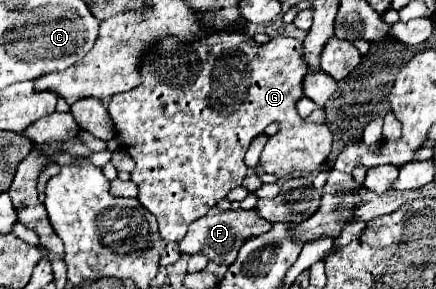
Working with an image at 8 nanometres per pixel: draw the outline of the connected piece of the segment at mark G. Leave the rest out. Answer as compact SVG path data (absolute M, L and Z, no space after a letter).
M221 33L221 35L207 35L205 39L197 41L197 43L185 43L185 41L177 41L177 39L165 39L165 43L157 43L157 47L153 47L153 51L149 51L149 55L145 57L145 63L143 63L143 81L139 87L127 91L127 93L119 93L119 95L113 95L111 97L111 103L109 103L109 115L115 123L115 133L117 137L121 139L121 143L125 143L125 149L127 153L133 157L135 161L135 169L131 173L131 181L137 185L139 189L139 195L137 195L137 201L147 209L151 211L157 221L159 221L159 235L163 241L181 241L185 237L185 231L189 227L191 221L195 221L197 217L205 215L211 207L215 207L231 189L235 189L237 185L241 185L245 173L247 173L247 165L243 161L245 157L245 151L251 143L251 139L259 133L263 133L263 129L277 121L281 125L289 125L289 127L303 127L305 125L305 131L293 131L293 135L281 135L281 131L277 131L273 137L269 137L269 141L265 143L265 149L263 149L263 157L261 157L261 163L263 163L263 169L265 173L273 173L277 177L289 177L293 175L293 171L315 171L325 159L327 155L331 153L331 131L329 127L307 127L307 123L299 117L299 113L295 111L295 101L303 95L301 91L301 79L307 75L309 71L309 65L307 61L303 59L303 43L299 39L293 39L293 37L277 37L277 39L271 39L263 45L255 43L251 37L243 35L243 33Z

